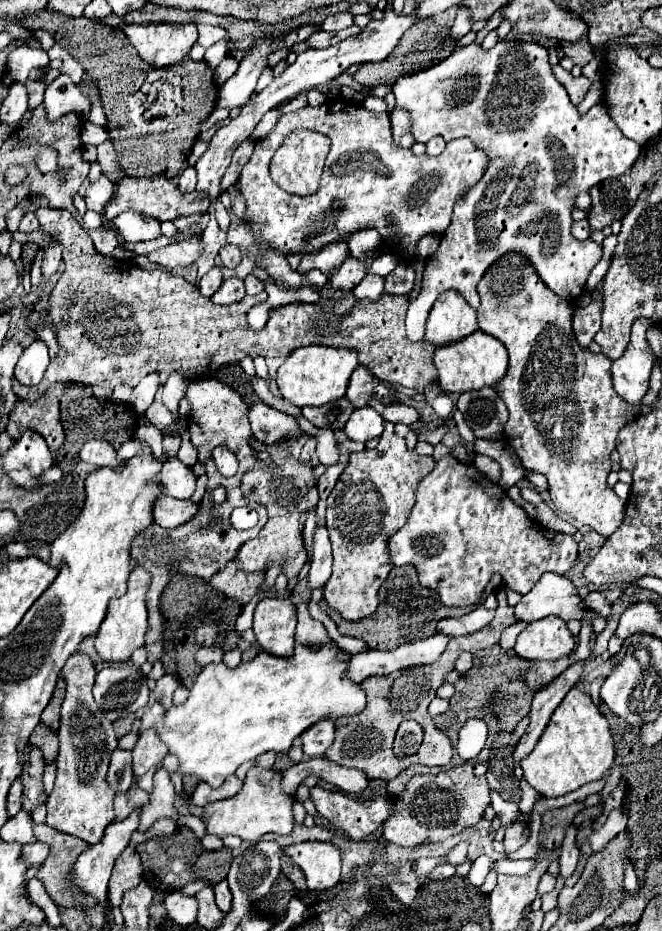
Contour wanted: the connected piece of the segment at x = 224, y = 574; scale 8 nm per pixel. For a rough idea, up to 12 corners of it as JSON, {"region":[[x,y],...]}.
{"region":[[229,561],[211,585],[247,605],[263,573],[243,573]]}

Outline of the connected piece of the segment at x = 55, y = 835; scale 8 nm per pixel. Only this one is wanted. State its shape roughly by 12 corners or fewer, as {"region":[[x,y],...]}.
{"region":[[33,823],[51,855],[37,871],[49,897],[63,907],[93,905],[71,889],[67,875],[87,849],[79,837]]}

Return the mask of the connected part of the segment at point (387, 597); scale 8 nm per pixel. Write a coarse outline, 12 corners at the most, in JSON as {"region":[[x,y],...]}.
{"region":[[395,567],[379,589],[379,607],[359,621],[319,607],[341,635],[371,649],[395,649],[437,633],[437,621],[467,607],[447,607]]}

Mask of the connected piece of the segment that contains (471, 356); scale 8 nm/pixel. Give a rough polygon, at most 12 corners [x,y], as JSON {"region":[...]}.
{"region":[[483,331],[435,349],[445,393],[493,387],[505,345]]}

